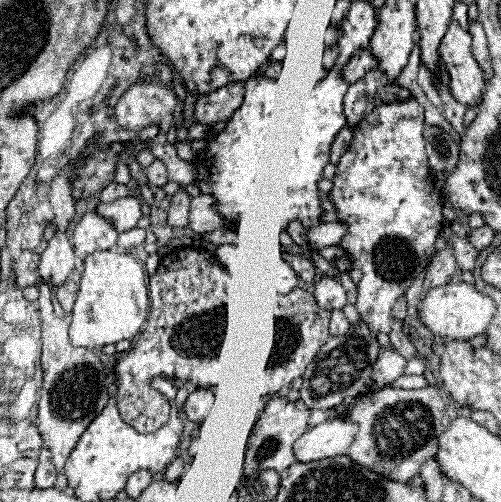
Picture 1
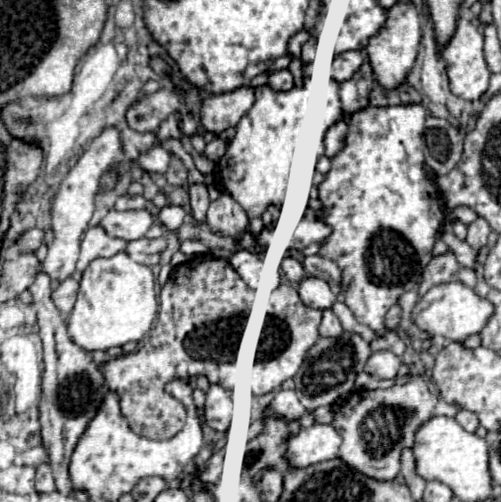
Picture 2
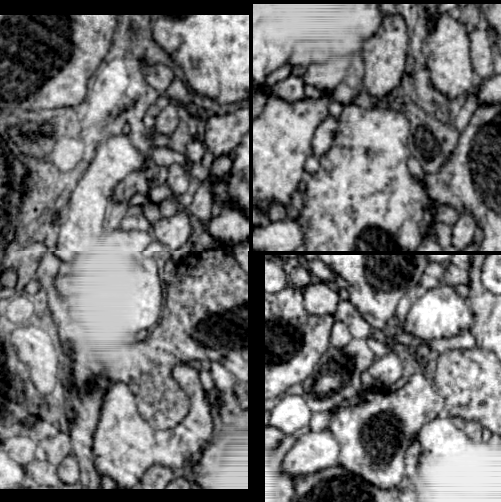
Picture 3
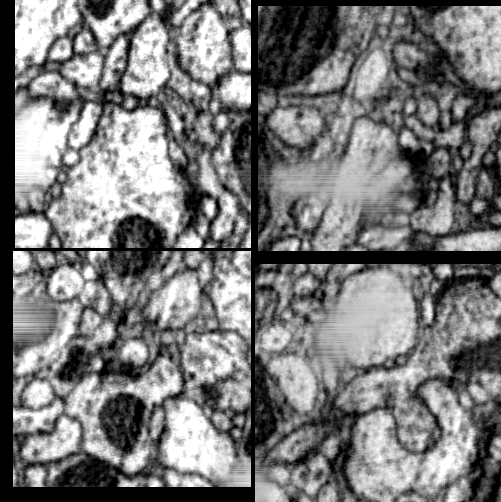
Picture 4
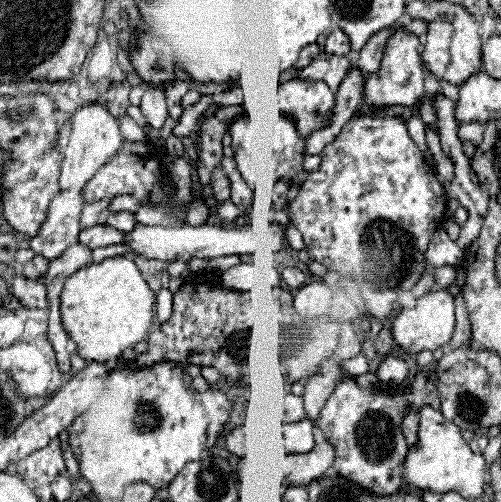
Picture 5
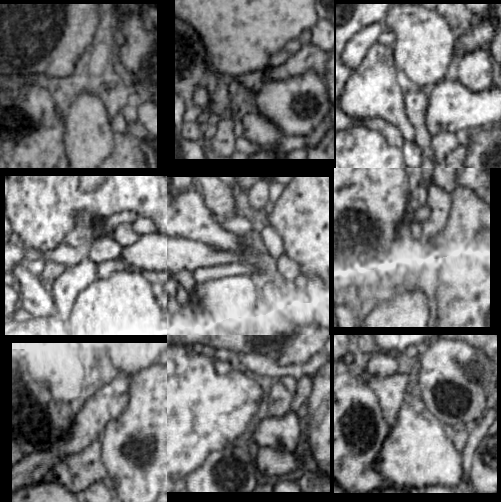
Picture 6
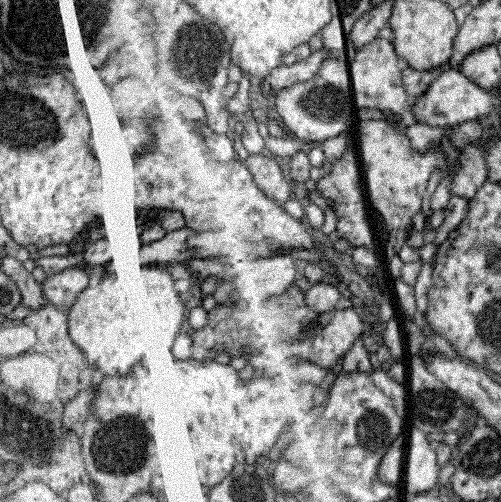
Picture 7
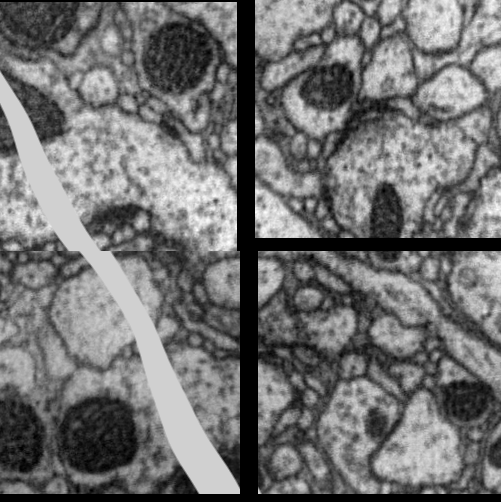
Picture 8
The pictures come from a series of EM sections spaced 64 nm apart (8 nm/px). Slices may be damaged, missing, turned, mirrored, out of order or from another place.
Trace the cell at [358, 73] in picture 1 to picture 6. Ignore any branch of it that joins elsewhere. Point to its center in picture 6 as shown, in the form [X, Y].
[309, 58]

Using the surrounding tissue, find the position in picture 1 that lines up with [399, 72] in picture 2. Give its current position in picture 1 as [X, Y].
[397, 73]

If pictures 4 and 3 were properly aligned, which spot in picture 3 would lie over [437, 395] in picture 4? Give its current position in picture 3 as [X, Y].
[180, 369]

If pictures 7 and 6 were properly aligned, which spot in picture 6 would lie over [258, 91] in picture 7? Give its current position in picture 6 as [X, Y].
[240, 91]

